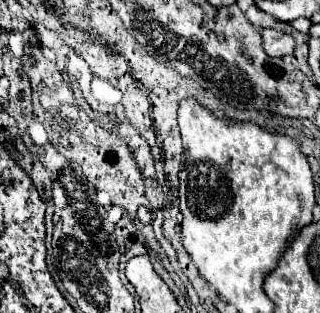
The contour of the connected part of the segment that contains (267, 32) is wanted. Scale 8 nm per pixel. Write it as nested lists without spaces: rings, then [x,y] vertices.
[[[262,29],[262,39],[264,39],[264,51],[270,57],[284,57],[292,55],[294,51],[294,37],[276,29]]]

